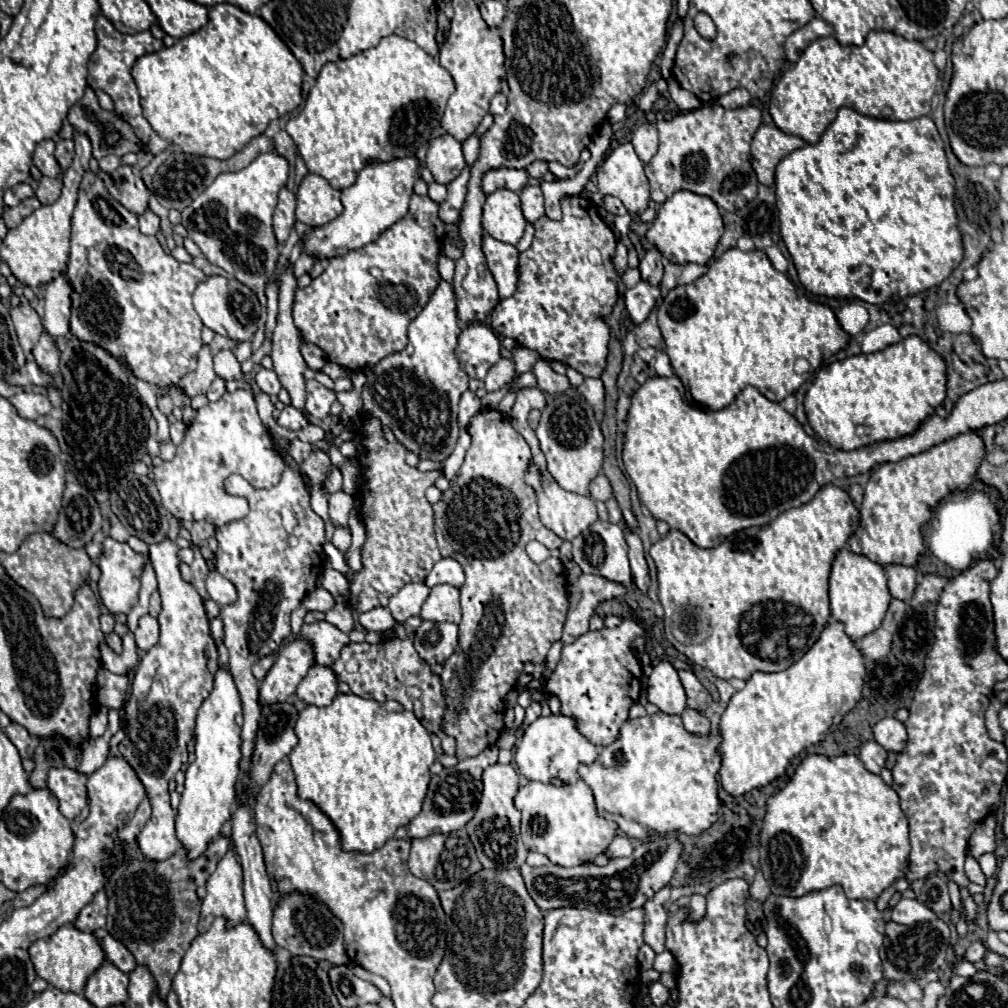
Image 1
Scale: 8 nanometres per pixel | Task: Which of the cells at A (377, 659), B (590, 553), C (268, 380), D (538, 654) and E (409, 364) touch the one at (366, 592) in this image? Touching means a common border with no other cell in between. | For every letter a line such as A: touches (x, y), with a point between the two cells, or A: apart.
A: apart
B: apart
C: apart
D: touches (434, 532)
E: touches (389, 429)

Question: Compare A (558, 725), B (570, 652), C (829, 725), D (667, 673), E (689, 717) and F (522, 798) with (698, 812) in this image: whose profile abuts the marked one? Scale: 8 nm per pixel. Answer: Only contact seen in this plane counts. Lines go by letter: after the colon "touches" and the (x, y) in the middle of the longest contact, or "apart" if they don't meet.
A: touches (587, 764)
B: touches (617, 736)
C: touches (720, 760)
D: touches (669, 713)
E: touches (690, 731)
F: touches (595, 806)

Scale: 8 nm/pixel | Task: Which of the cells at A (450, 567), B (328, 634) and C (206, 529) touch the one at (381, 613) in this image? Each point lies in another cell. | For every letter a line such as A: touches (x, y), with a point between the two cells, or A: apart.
A: apart
B: apart
C: apart

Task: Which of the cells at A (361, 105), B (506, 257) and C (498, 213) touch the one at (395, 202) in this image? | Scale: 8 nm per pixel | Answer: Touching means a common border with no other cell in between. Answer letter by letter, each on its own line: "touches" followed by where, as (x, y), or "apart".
A: touches (372, 163)
B: apart
C: apart

